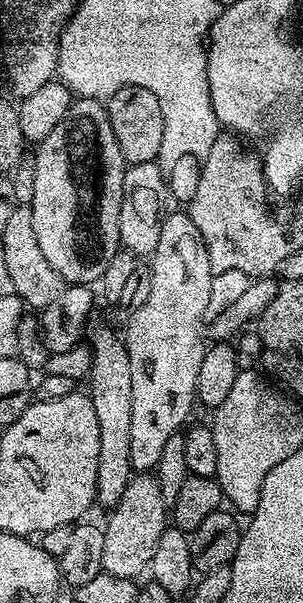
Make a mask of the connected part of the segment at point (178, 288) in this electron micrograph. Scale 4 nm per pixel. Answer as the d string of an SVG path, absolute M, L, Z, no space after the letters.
M188 213L173 214L170 218L168 215L164 219L159 244L151 255L149 271L151 292L146 302L127 320L126 326L129 327L123 330L127 356L131 356L131 464L137 472L156 471L167 440L171 440L171 436L178 434L190 421L189 413L197 402L199 364L203 364L207 349L207 342L201 339L201 326L207 299L211 296L214 274L211 272L203 236L199 236L199 228L195 228Z

